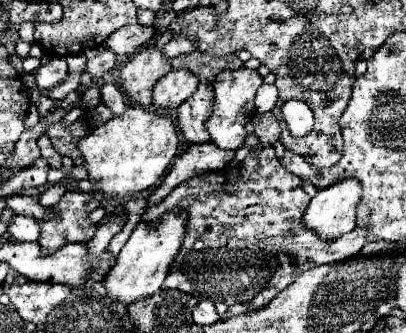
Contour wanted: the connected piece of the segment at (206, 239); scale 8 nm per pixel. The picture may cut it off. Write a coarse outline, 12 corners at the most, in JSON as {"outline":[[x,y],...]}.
{"outline":[[271,144],[179,184],[141,214],[189,214],[163,282],[227,306],[251,302],[277,268],[347,260],[301,226],[311,200]]}

